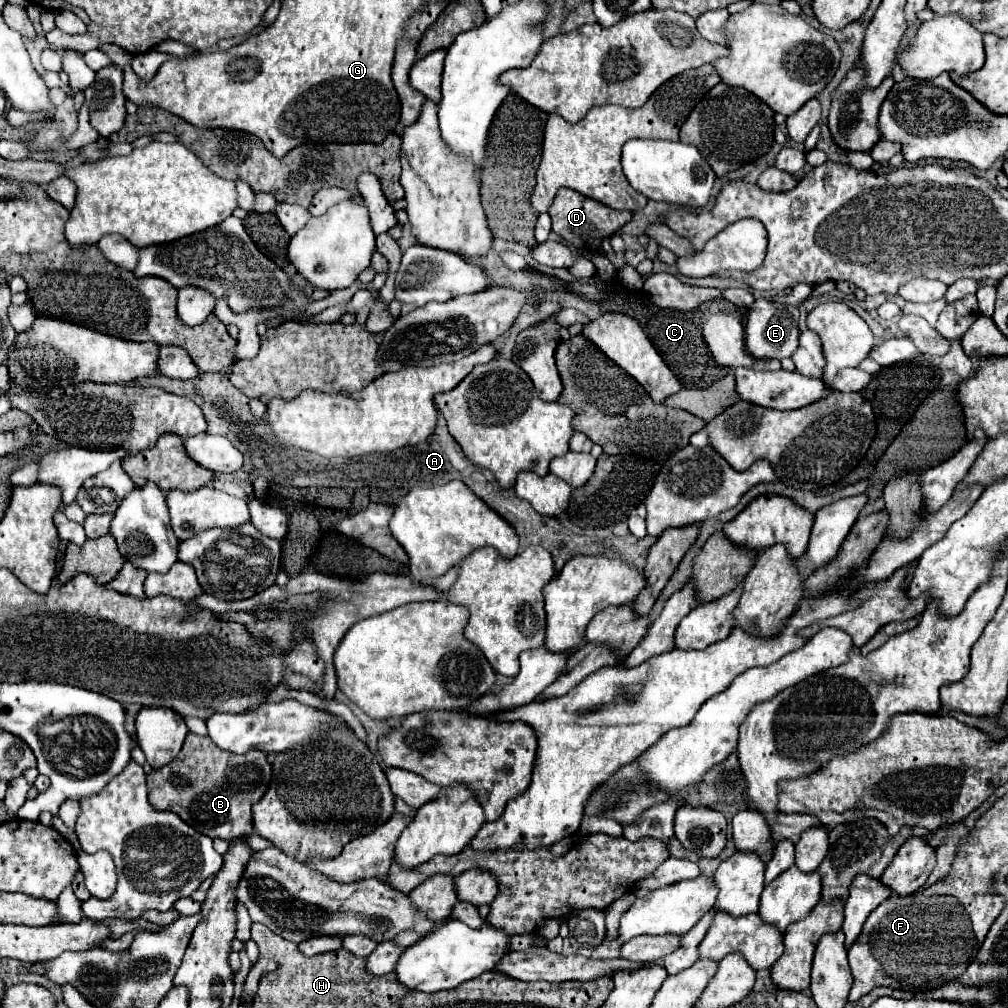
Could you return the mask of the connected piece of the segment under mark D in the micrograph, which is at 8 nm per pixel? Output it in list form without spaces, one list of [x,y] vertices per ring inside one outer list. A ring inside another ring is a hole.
[[[561,187],[557,191],[555,201],[549,207],[549,215],[551,215],[551,221],[553,221],[553,231],[557,235],[561,235],[565,239],[565,243],[571,245],[571,247],[583,247],[583,245],[589,245],[591,239],[611,237],[617,229],[621,229],[631,219],[631,211],[611,209],[611,207],[607,207],[607,205],[595,201],[595,199],[583,197],[581,193],[573,191],[573,189],[567,189],[567,187]]]

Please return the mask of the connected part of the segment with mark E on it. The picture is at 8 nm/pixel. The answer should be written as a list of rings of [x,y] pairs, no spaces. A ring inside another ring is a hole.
[[[757,299],[751,305],[751,313],[745,327],[745,343],[747,351],[757,359],[783,359],[791,357],[799,347],[799,309],[795,305],[779,305],[769,299]]]

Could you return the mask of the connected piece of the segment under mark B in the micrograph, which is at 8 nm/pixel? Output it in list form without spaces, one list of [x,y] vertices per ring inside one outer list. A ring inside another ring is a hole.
[[[195,733],[187,735],[183,749],[171,763],[153,769],[147,775],[149,803],[155,809],[173,811],[199,833],[225,841],[253,833],[251,807],[259,801],[259,797],[263,797],[269,783],[271,765],[267,763],[263,751],[243,755],[229,753],[219,749],[211,737]]]

